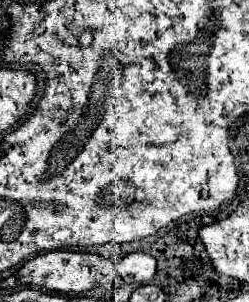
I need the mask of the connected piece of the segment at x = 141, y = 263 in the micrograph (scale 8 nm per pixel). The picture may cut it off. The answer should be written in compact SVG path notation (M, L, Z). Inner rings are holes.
M128 253L118 261L118 275L126 283L148 283L156 273L156 259L148 253Z

